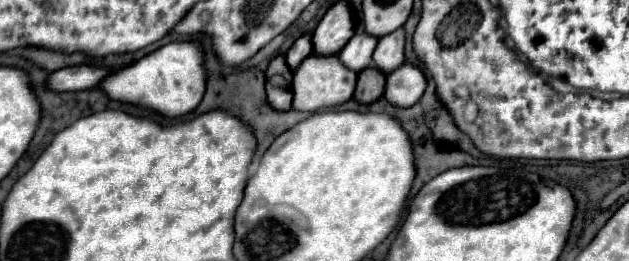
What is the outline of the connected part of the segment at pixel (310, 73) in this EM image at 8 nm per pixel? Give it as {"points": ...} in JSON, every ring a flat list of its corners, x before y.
{"points":[[310,54,296,70,294,70,294,82,292,82,292,90,294,90,294,102,292,108,294,110,304,110,304,112,312,112,318,108,328,108,328,106,338,106,344,104,346,100,352,98,354,88,356,88,356,72,346,68,338,54,330,54,330,56,318,56,318,54]]}

